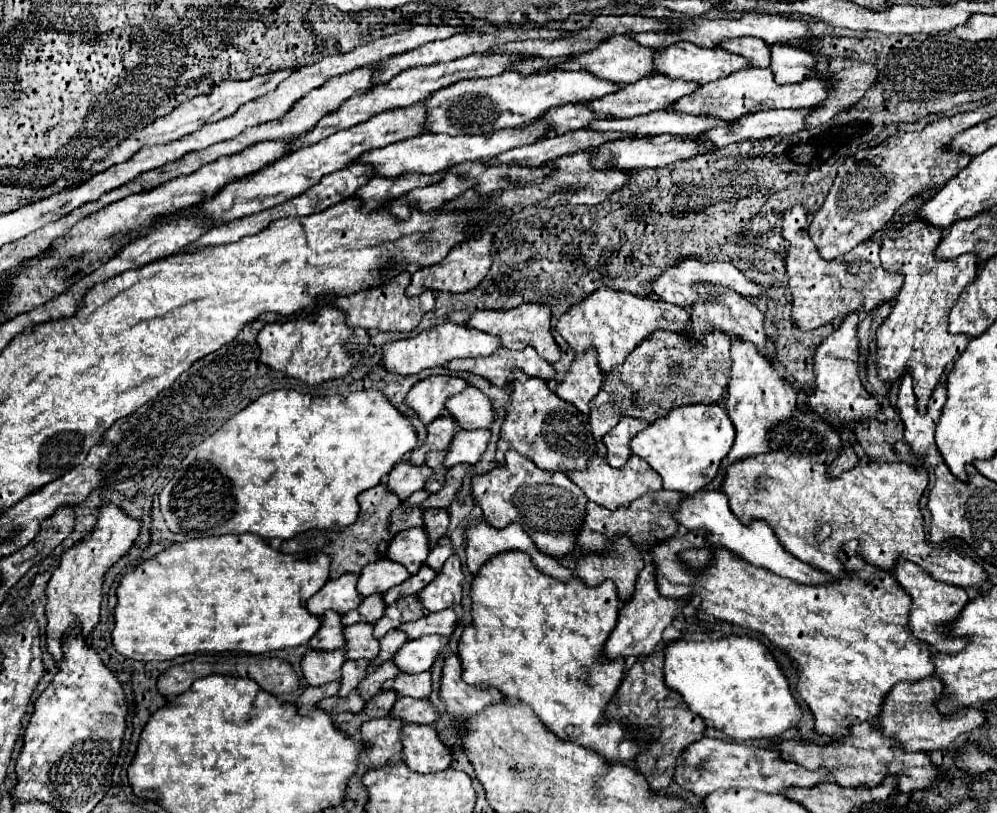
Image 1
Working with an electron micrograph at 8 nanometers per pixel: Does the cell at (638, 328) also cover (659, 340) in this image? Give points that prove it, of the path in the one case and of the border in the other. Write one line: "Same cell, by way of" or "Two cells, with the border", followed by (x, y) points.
Two cells, with the border (604, 373), (612, 371), (614, 367), (619, 367), (624, 363), (628, 355), (640, 343), (648, 339), (654, 331), (664, 330), (679, 334), (688, 333)

